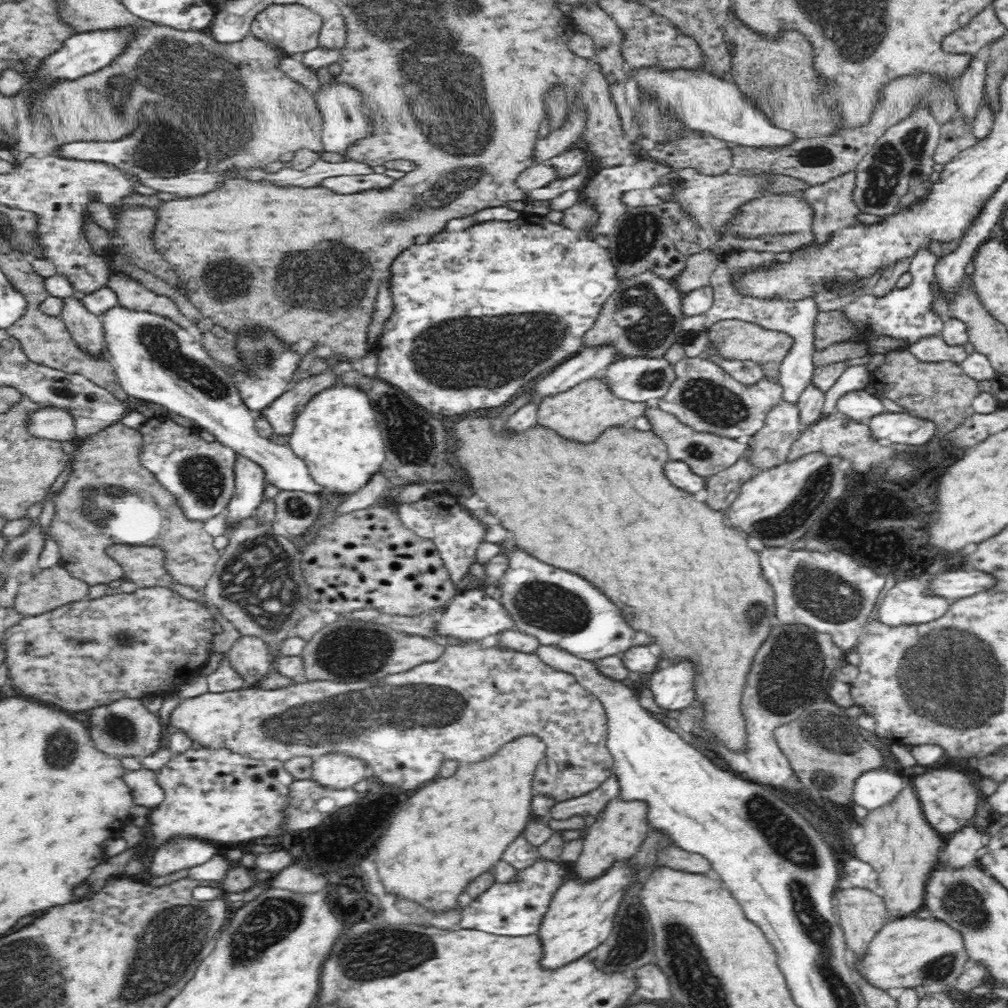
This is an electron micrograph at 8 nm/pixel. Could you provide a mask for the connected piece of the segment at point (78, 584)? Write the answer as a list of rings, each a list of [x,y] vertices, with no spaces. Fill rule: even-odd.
[[[56,565],[20,583],[13,601],[15,609],[23,616],[36,616],[86,599],[88,590],[87,582],[74,578],[64,567]]]

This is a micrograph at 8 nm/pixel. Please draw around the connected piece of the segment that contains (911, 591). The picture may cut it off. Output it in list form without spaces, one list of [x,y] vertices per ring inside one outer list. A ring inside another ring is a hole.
[[[930,574],[898,582],[878,602],[878,620],[898,627],[909,624],[926,624],[944,616],[951,601],[929,594]]]

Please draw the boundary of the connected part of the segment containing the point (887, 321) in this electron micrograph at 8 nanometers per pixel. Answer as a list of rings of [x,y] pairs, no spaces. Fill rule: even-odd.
[[[920,249],[916,256],[912,257],[910,262],[910,275],[912,275],[912,284],[902,290],[892,290],[890,296],[874,296],[866,294],[842,307],[840,311],[845,314],[847,320],[854,325],[855,331],[860,335],[859,344],[867,344],[868,337],[890,337],[900,341],[906,341],[903,348],[909,350],[914,343],[926,337],[937,337],[944,330],[944,321],[933,308],[933,302],[936,300],[935,294],[935,267],[939,258],[934,256],[929,249]]]

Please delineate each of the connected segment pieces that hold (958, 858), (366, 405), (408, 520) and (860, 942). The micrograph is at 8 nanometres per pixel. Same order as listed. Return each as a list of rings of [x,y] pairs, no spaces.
[[[969,824],[950,834],[948,842],[942,848],[942,854],[953,868],[974,868],[982,857],[976,856],[982,846],[982,829]]]
[[[348,386],[320,391],[308,401],[298,412],[289,436],[289,447],[307,464],[314,481],[337,496],[358,492],[386,460],[384,439],[368,396]]]
[[[433,491],[418,502],[402,503],[402,506],[396,507],[396,511],[403,526],[435,544],[451,582],[460,582],[468,574],[470,566],[476,562],[476,548],[485,540],[487,530],[474,516],[470,516],[461,499],[445,491]]]
[[[854,886],[839,888],[834,899],[835,914],[848,944],[849,956],[853,959],[864,956],[874,936],[888,921],[882,895]]]

